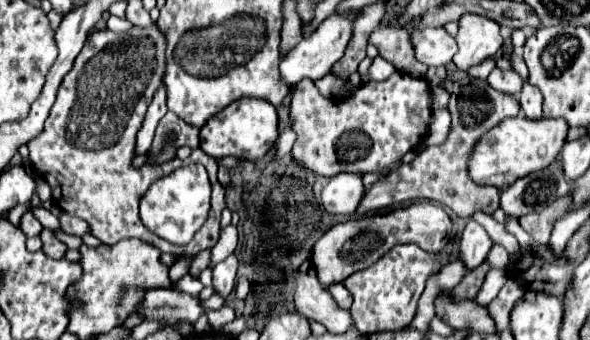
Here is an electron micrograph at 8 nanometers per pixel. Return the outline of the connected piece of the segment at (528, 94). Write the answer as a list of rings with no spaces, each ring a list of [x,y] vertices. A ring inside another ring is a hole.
[[[525,82],[525,84],[523,84],[523,90],[521,90],[521,94],[519,94],[519,104],[521,104],[523,114],[525,114],[527,118],[531,118],[531,120],[543,118],[541,102],[543,102],[541,92],[539,92],[535,86],[531,86],[529,82]]]

